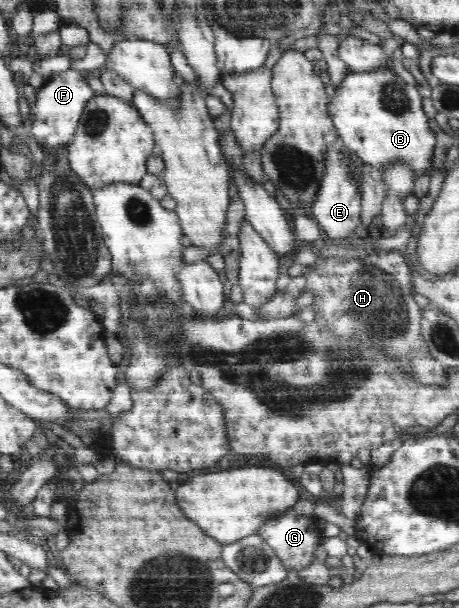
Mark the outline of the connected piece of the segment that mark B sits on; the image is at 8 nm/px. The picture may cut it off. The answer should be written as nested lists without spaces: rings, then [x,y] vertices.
[[[381,67],[371,73],[349,72],[337,89],[330,90],[330,95],[329,115],[339,142],[360,161],[381,170],[401,161],[416,177],[431,167],[435,134],[423,111],[423,97],[417,87],[405,83],[390,67]]]

